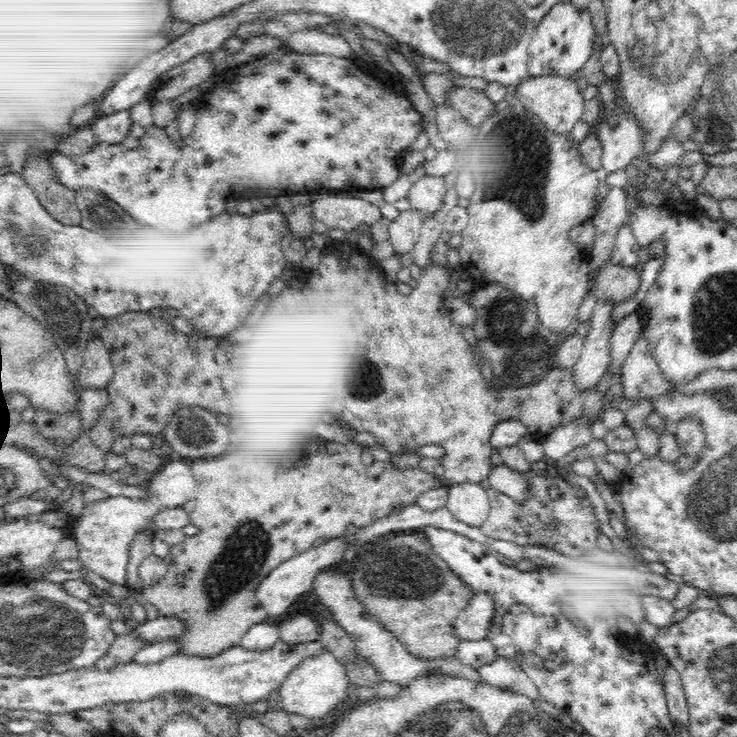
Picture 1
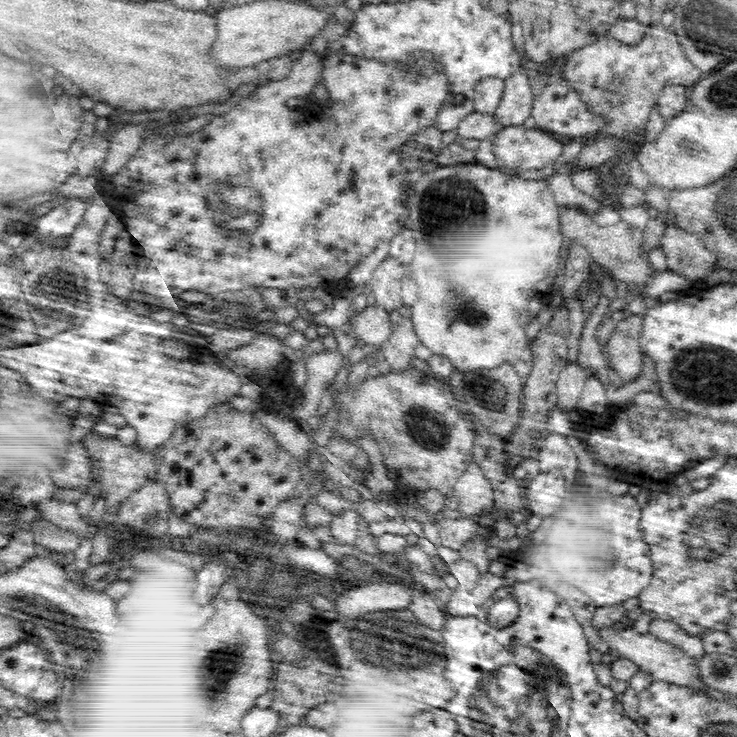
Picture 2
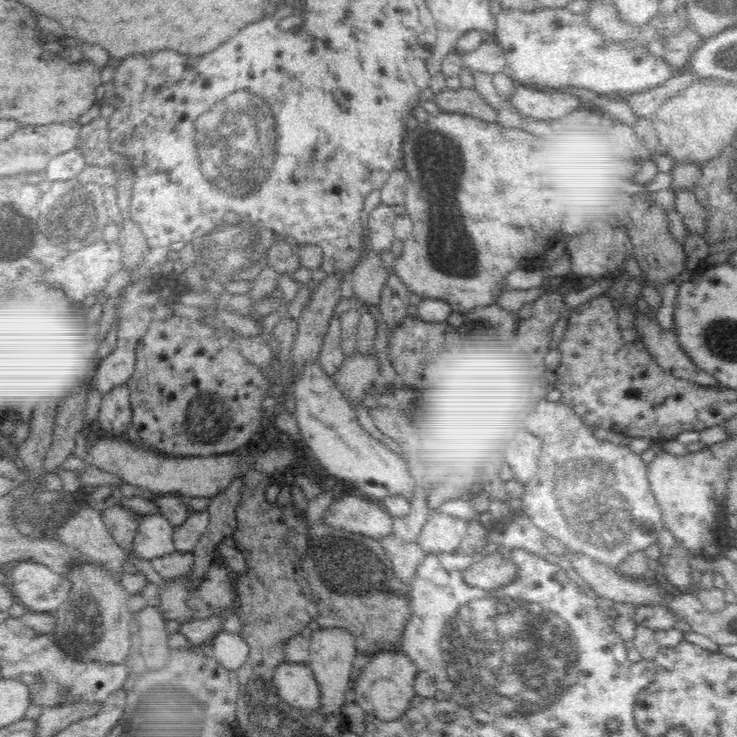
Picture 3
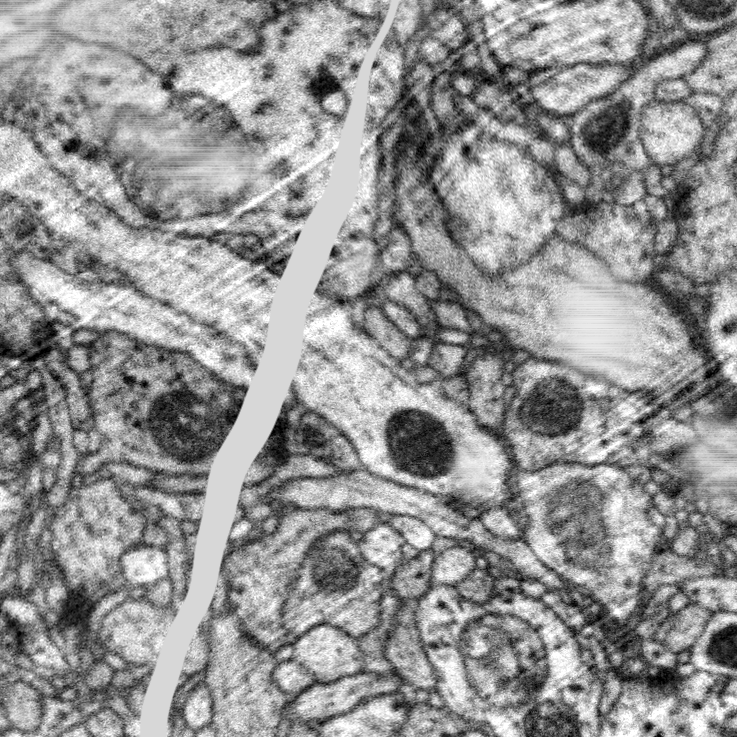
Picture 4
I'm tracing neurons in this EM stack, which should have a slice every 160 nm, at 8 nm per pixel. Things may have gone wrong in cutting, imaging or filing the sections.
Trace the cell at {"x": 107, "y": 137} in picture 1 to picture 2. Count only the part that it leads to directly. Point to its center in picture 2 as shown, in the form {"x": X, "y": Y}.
{"x": 161, "y": 377}

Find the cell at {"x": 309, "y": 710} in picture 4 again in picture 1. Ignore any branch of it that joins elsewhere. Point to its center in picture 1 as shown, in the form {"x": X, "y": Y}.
{"x": 237, "y": 676}

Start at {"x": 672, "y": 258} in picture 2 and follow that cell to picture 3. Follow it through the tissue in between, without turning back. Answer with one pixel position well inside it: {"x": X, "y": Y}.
{"x": 695, "y": 216}

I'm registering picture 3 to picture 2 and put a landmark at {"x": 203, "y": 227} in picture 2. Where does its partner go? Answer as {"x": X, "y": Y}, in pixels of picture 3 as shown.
{"x": 207, "y": 169}

